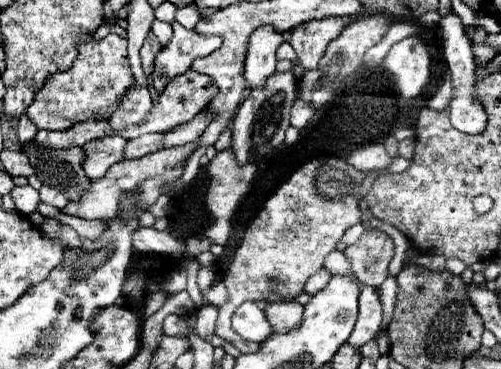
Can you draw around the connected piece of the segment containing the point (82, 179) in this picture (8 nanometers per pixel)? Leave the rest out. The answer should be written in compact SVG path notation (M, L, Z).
M27 141L23 143L23 153L29 157L37 179L43 185L51 185L65 193L67 199L79 199L81 191L89 185L85 171L81 167L83 149L69 147L69 149L49 149L41 147L39 143Z

